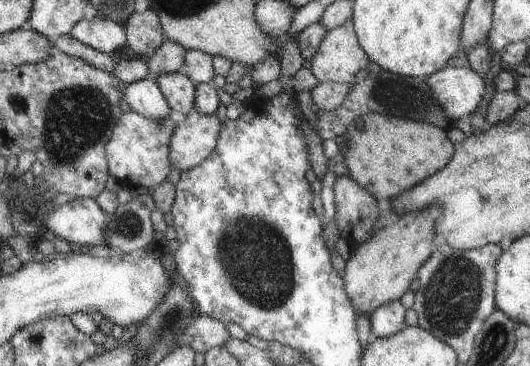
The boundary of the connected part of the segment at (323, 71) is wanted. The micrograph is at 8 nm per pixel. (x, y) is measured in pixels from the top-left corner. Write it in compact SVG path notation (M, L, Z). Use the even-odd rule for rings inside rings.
M352 17L325 34L310 60L310 70L319 82L358 81L357 73L366 69L370 61L359 45Z

